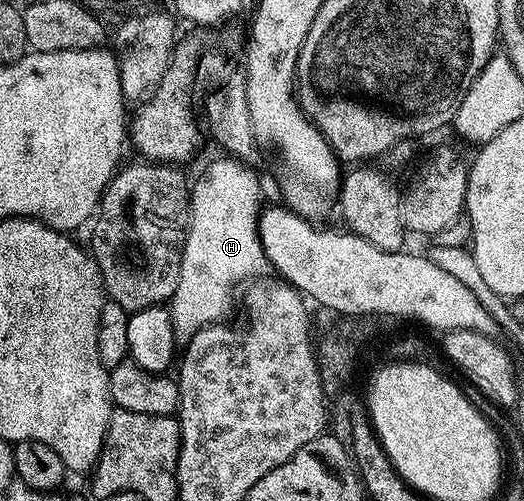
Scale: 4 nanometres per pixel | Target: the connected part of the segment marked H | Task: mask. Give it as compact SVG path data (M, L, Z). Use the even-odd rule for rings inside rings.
M221 156L218 162L213 162L197 179L192 179L191 182L191 197L189 200L189 225L185 232L185 240L181 248L181 271L179 272L179 280L177 287L173 293L171 301L168 303L167 309L169 317L173 320L173 332L178 339L188 340L193 337L199 330L205 329L206 326L212 326L222 321L221 317L228 312L233 306L233 285L236 282L241 282L244 278L253 278L256 274L261 274L267 270L267 259L265 257L265 250L261 246L261 238L257 234L257 220L259 217L259 205L257 201L260 200L261 186L257 183L257 178L251 171L247 170L241 163L242 161L234 160L229 156Z

